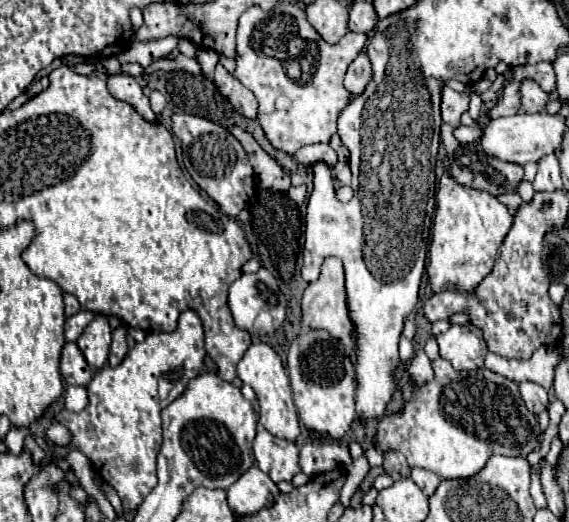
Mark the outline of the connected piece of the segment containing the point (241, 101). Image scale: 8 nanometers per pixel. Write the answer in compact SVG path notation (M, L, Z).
M217 65L213 73L213 83L219 87L221 95L229 99L229 103L237 113L241 113L247 119L257 119L255 95L241 81L237 81L229 71L225 71L223 65Z

